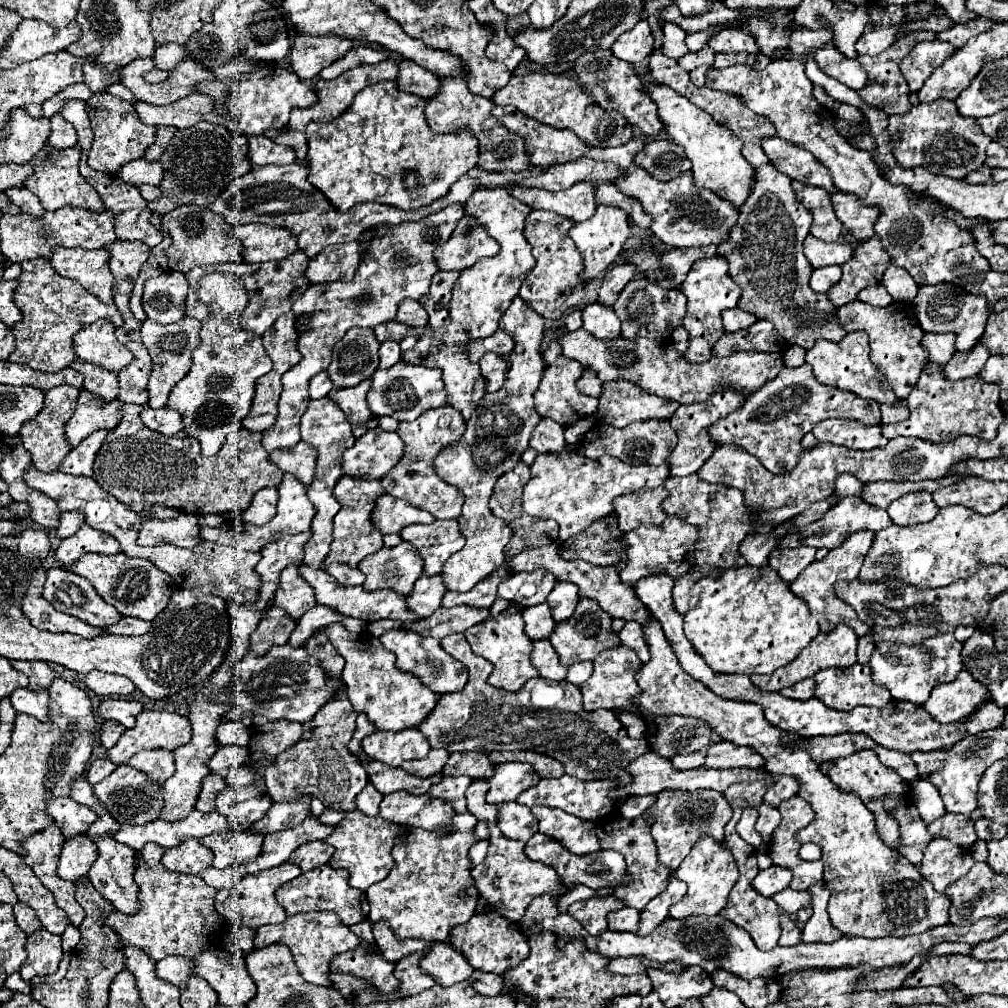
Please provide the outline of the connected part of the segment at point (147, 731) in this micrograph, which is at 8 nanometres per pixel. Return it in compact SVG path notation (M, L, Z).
M142 711L132 729L126 729L118 745L108 749L112 763L128 763L132 755L144 749L168 749L184 745L192 737L192 725L188 717L180 717L168 711Z

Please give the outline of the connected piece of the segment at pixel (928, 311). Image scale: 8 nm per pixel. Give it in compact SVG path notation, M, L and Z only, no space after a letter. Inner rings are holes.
M936 283L928 287L920 287L918 295L914 299L916 317L920 321L920 327L930 333L956 333L956 351L972 351L972 347L978 343L986 319L990 315L988 301L982 293L970 295L968 291L962 291L962 287L952 287L952 283Z

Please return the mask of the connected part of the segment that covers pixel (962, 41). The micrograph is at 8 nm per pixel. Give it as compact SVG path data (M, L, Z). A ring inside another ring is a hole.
M978 17L978 19L968 21L968 23L958 23L958 25L950 27L950 31L942 31L942 35L938 35L938 39L946 41L946 43L952 43L956 49L960 49L960 47L966 45L966 41L970 37L976 37L976 35L988 31L990 27L992 27L990 19Z

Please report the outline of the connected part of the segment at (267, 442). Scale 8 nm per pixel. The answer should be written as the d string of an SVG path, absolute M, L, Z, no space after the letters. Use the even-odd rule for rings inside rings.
M450 205L438 213L432 213L420 221L406 221L400 225L380 225L376 227L376 235L368 243L362 261L356 269L352 281L342 283L320 283L310 285L302 297L298 297L292 305L296 321L306 317L308 329L298 331L298 353L302 355L300 363L296 363L290 371L282 375L282 395L278 403L278 419L274 427L266 429L262 435L262 447L266 451L276 449L292 449L300 443L300 417L308 407L308 381L318 373L326 371L330 365L332 347L344 337L350 327L370 327L394 321L396 307L402 299L420 299L426 295L434 273L438 271L438 263L434 259L434 249L438 241L448 241L454 231L458 219L464 215L464 205Z

